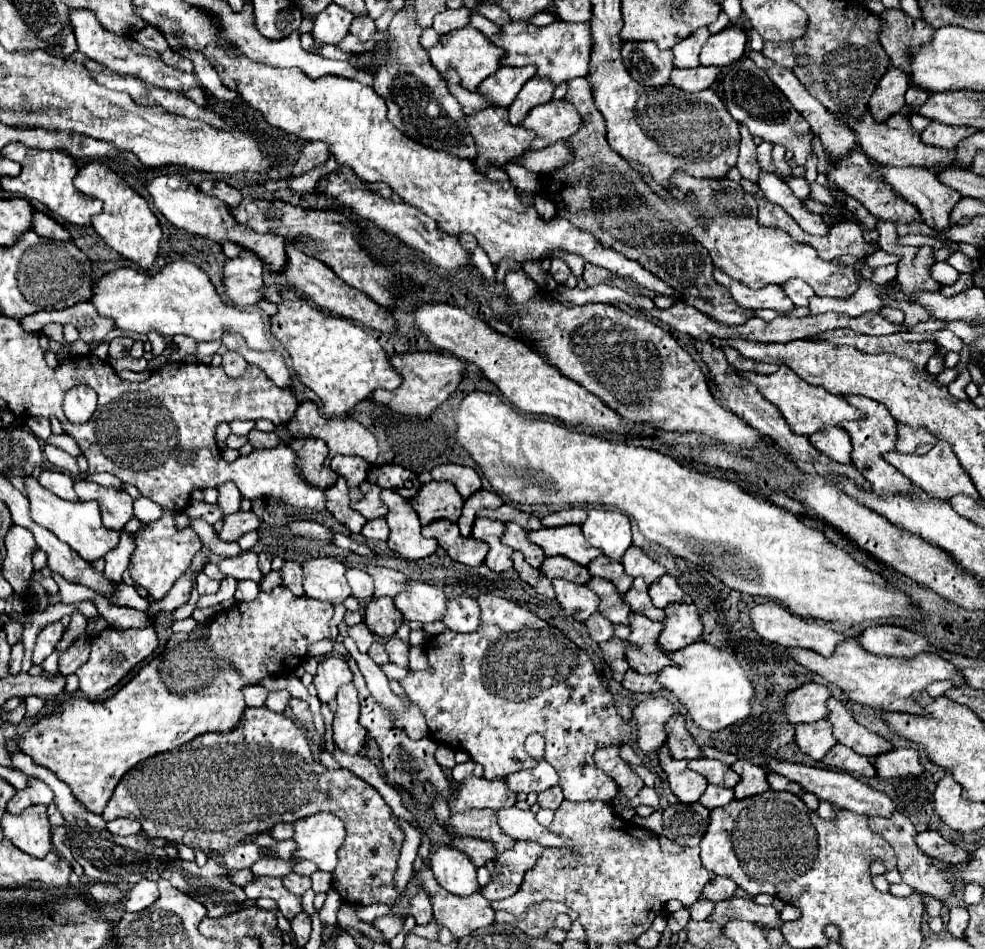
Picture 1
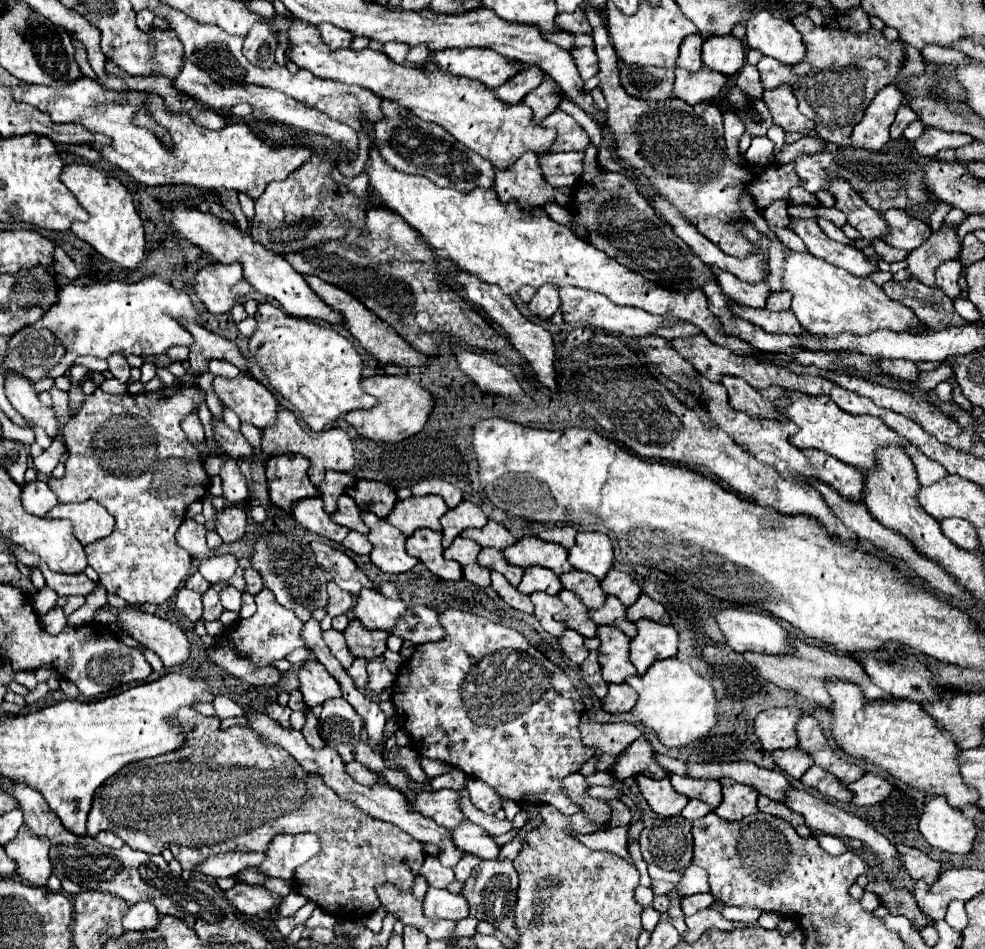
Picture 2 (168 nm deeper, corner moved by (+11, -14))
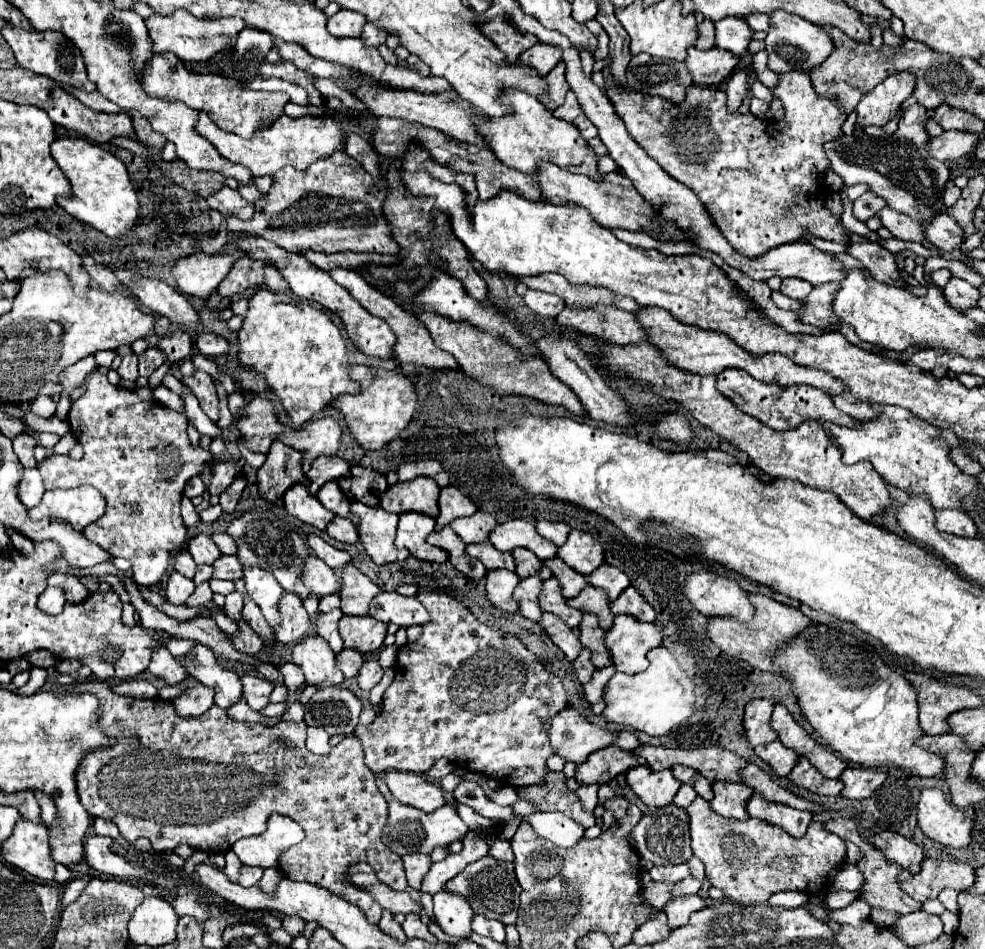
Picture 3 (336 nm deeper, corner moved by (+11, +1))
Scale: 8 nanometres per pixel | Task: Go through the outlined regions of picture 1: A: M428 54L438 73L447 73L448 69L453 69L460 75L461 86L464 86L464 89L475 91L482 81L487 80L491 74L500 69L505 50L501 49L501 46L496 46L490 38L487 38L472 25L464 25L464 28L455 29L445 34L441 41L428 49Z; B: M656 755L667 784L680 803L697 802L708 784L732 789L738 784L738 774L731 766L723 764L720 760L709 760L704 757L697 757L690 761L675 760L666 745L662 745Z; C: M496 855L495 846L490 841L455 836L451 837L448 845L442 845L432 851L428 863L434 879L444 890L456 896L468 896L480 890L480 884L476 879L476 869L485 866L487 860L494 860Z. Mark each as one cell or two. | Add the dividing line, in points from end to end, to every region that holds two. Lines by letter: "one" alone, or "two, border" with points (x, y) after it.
A: one
B: two, border (688, 761), (686, 765), (699, 773), (709, 783)
C: two, border (448, 845), (465, 853), (477, 868)

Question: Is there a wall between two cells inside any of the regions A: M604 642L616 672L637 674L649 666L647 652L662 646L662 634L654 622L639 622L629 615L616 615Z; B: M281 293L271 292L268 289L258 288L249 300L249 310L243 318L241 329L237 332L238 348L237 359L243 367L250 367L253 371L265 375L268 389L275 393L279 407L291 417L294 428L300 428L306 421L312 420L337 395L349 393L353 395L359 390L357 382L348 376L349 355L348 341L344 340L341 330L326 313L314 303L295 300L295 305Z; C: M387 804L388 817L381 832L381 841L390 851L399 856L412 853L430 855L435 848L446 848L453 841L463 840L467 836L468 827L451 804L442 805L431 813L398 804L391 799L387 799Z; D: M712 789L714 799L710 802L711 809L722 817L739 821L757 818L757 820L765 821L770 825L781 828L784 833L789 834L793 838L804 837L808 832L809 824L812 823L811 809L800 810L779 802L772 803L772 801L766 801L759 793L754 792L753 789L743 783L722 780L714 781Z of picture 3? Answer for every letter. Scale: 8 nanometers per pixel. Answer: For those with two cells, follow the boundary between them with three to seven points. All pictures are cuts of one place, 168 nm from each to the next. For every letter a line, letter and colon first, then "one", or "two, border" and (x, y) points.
A: one
B: one
C: one
D: two, border (754, 792), (749, 797), (745, 806), (745, 811), (749, 817)

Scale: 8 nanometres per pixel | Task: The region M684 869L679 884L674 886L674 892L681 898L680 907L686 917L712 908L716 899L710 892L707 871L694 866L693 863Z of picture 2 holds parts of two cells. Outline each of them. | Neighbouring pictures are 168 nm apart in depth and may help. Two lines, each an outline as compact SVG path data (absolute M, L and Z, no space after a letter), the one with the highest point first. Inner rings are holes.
M693 863L684 869L679 884L674 886L674 892L678 893L681 899L710 891L707 871L694 866Z
M710 891L687 896L680 901L681 910L684 917L697 915L697 912L705 911L707 908L712 908L716 899Z

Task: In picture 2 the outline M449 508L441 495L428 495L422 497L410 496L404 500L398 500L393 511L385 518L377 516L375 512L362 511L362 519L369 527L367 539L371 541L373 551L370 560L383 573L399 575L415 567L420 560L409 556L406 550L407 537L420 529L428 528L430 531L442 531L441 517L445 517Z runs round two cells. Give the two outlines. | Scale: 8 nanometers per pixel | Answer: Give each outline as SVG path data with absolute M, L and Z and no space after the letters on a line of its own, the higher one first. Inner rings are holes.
M441 495L410 496L398 500L385 520L409 537L415 531L425 528L430 531L442 531L440 520L448 510Z
M369 510L362 511L362 519L370 530L367 535L373 546L370 560L383 573L399 575L420 563L418 558L407 553L407 537L399 528Z

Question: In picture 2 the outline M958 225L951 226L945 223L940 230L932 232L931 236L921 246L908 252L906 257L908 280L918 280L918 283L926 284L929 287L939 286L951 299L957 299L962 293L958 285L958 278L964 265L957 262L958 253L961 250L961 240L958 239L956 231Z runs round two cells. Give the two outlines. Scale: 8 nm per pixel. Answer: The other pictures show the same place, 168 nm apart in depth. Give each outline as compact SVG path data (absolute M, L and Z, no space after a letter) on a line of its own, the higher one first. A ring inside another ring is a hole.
M945 223L940 230L932 232L931 236L921 246L908 252L906 257L908 280L918 280L918 283L929 287L936 286L935 269L942 261L957 261L961 250L961 240L956 231L958 225L951 226Z
M954 260L942 261L935 269L936 286L939 286L951 299L957 299L962 293L958 285L958 278L964 265Z

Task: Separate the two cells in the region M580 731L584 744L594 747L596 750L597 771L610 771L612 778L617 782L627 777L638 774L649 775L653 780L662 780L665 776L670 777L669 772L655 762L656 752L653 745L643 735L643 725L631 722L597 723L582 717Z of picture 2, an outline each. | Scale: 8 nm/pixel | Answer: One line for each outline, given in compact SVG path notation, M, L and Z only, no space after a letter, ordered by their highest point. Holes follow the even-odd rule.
M582 717L580 731L584 744L596 750L597 771L612 771L619 756L643 735L643 725L631 722L597 723Z
M640 736L627 747L624 754L619 756L610 774L617 782L630 776L636 777L638 774L649 775L653 780L662 780L665 776L670 777L669 772L655 762L655 755L651 742L645 736Z

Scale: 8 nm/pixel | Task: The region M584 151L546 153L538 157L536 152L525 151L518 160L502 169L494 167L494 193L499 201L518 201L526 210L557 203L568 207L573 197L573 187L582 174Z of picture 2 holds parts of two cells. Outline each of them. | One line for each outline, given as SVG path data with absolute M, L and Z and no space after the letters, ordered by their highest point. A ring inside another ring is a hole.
M525 151L518 160L508 165L508 168L494 167L493 189L499 201L518 201L526 210L544 207L546 203L557 203L568 207L573 197L573 187L557 189L545 182L538 163L538 154L532 151Z
M584 151L547 152L538 157L538 163L545 182L553 188L561 189L572 187L578 181L584 157Z

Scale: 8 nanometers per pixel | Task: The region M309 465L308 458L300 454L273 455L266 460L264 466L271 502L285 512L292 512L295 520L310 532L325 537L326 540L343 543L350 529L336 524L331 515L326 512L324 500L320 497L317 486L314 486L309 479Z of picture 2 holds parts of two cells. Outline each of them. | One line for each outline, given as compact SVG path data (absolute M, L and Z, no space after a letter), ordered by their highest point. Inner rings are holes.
M300 454L273 455L264 462L273 505L289 512L302 498L320 495L309 479L310 461Z
M320 495L302 498L290 512L305 529L325 537L326 540L343 543L343 540L349 534L349 528L336 524L331 515L326 512L324 500Z

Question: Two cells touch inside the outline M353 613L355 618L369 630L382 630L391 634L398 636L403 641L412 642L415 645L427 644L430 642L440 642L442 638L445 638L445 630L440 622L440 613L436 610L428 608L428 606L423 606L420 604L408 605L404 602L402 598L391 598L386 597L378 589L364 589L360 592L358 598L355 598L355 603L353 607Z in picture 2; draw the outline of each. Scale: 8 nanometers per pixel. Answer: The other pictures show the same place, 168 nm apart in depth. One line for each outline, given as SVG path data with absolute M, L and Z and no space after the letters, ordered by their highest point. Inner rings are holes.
M377 588L364 589L355 598L352 610L365 628L393 633L408 612L408 604L402 598L386 597Z
M420 604L408 605L408 612L400 620L396 631L391 634L415 645L440 642L445 638L440 613Z

